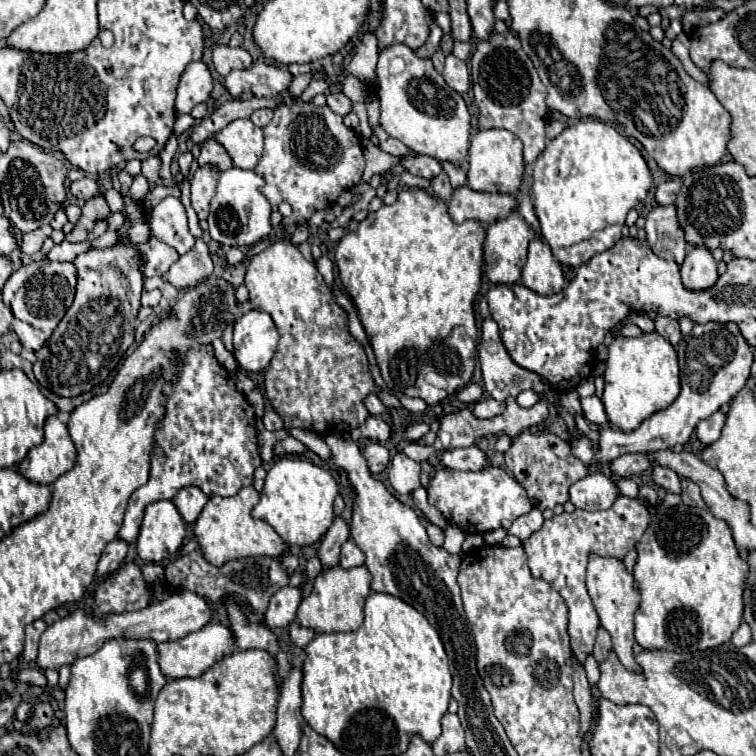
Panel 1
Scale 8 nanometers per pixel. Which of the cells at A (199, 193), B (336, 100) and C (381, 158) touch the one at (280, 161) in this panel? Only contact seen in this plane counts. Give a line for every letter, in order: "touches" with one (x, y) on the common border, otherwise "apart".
A: apart
B: touches (334, 111)
C: touches (364, 159)

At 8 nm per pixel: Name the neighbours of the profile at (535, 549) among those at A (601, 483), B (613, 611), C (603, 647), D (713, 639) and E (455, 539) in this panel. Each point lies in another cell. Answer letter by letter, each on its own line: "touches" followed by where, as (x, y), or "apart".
A: touches (599, 509)
B: touches (585, 580)
C: touches (595, 638)
D: touches (645, 529)
E: apart

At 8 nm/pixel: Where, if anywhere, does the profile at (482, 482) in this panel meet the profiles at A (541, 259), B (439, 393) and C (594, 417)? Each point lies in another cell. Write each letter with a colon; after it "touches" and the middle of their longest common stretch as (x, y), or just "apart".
A: apart
B: apart
C: apart

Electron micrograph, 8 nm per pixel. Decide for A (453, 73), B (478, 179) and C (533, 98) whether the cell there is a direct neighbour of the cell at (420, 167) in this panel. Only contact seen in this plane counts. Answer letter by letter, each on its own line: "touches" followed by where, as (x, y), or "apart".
A: apart
B: apart
C: apart

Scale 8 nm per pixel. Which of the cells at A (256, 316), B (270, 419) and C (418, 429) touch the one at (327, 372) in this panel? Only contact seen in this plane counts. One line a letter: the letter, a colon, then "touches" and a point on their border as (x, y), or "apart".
A: touches (277, 332)
B: touches (279, 414)
C: apart

